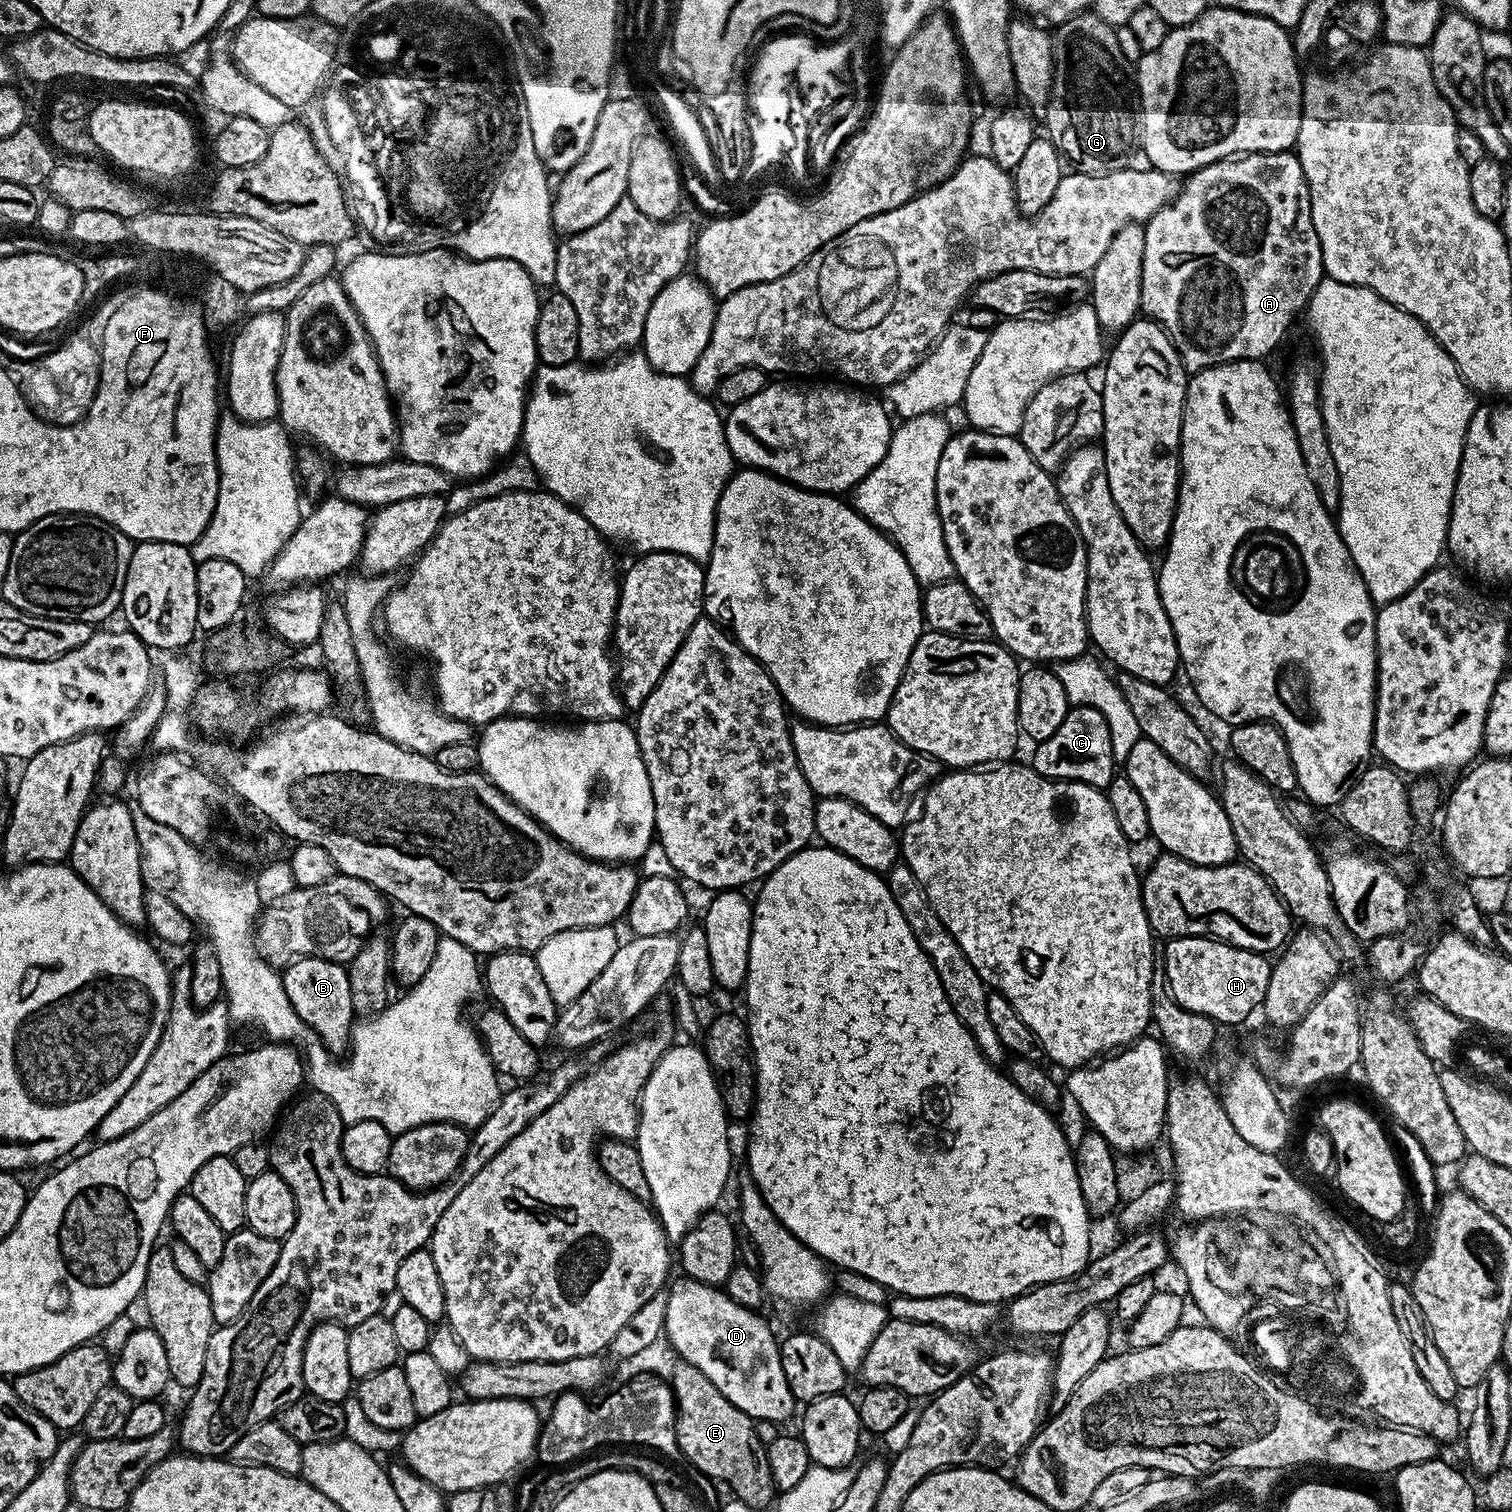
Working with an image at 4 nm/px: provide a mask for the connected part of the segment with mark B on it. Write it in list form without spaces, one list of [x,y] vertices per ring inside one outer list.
[[[306,956],[287,965],[283,969],[282,979],[286,998],[290,998],[290,1006],[294,1006],[298,1018],[302,1018],[302,1022],[312,1031],[312,1035],[328,1049],[329,1053],[347,1053],[354,1027],[347,967],[332,960]]]

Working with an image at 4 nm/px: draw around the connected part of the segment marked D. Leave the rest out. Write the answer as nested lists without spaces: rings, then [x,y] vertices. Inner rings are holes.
[[[681,1279],[681,1284],[673,1283],[669,1294],[669,1306],[666,1307],[663,1335],[672,1343],[679,1359],[686,1364],[693,1364],[738,1410],[742,1410],[753,1421],[775,1420],[785,1422],[792,1416],[794,1401],[790,1394],[790,1386],[786,1386],[786,1374],[782,1374],[782,1358],[778,1336],[760,1317],[759,1311],[742,1306],[728,1297],[727,1292],[711,1284],[703,1284],[697,1280]]]

